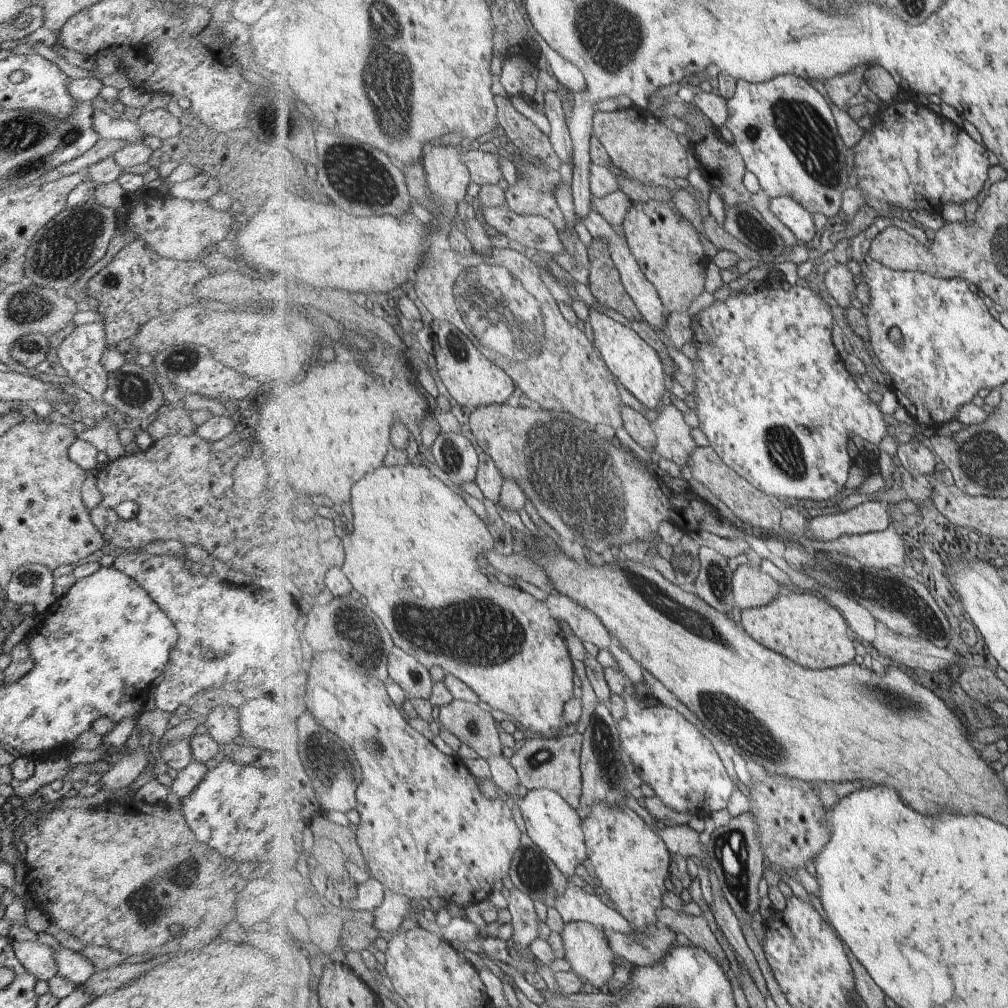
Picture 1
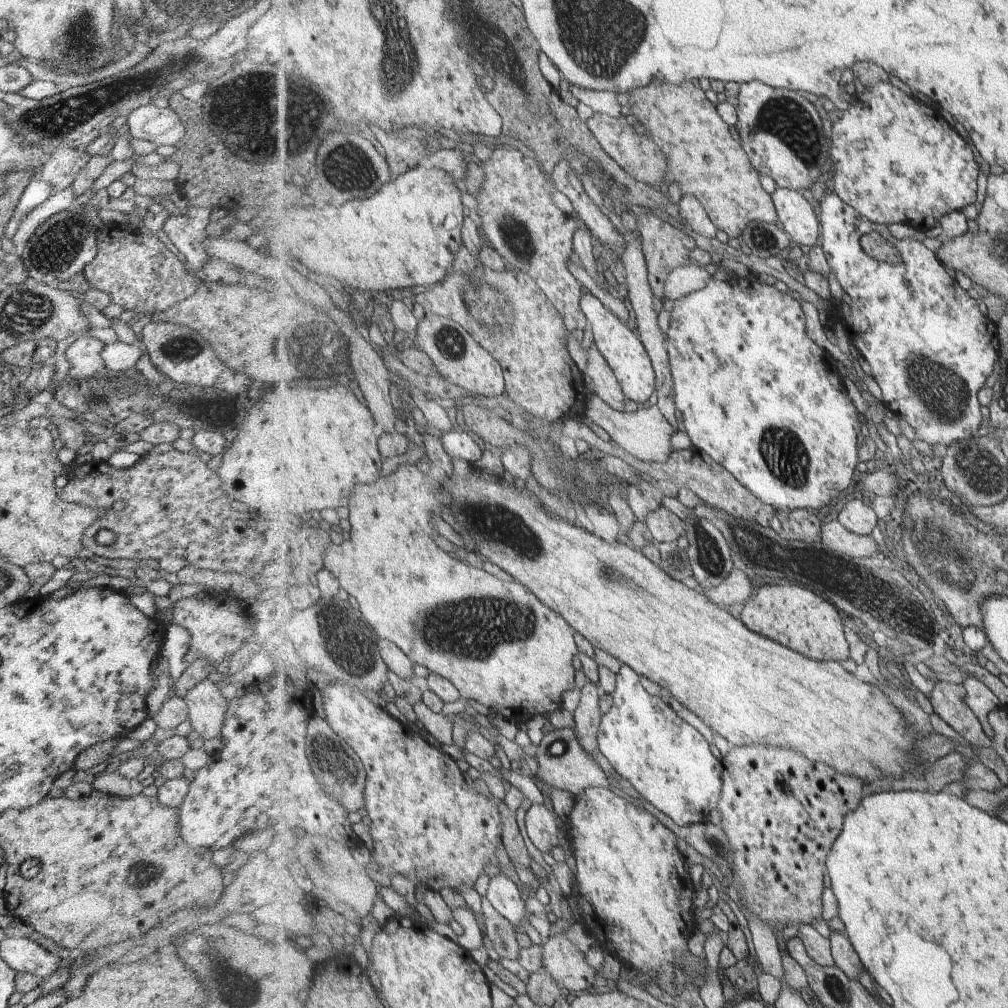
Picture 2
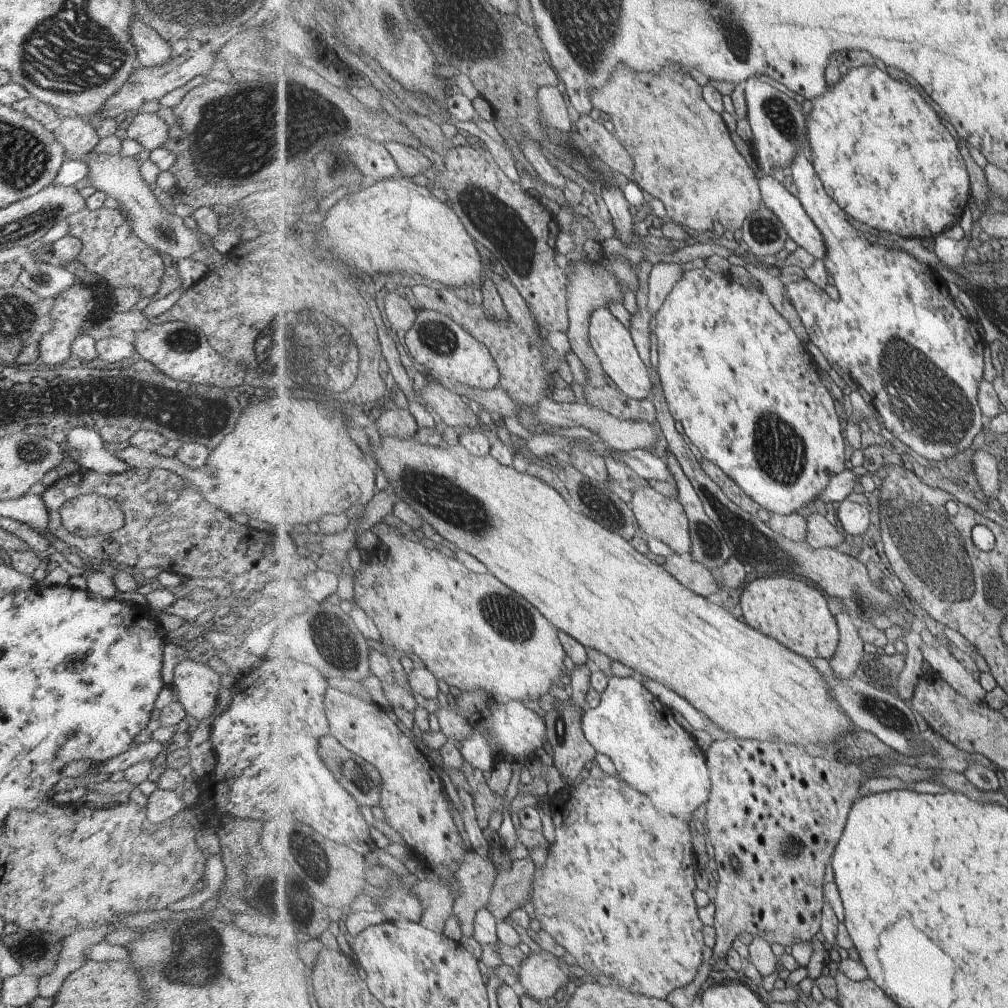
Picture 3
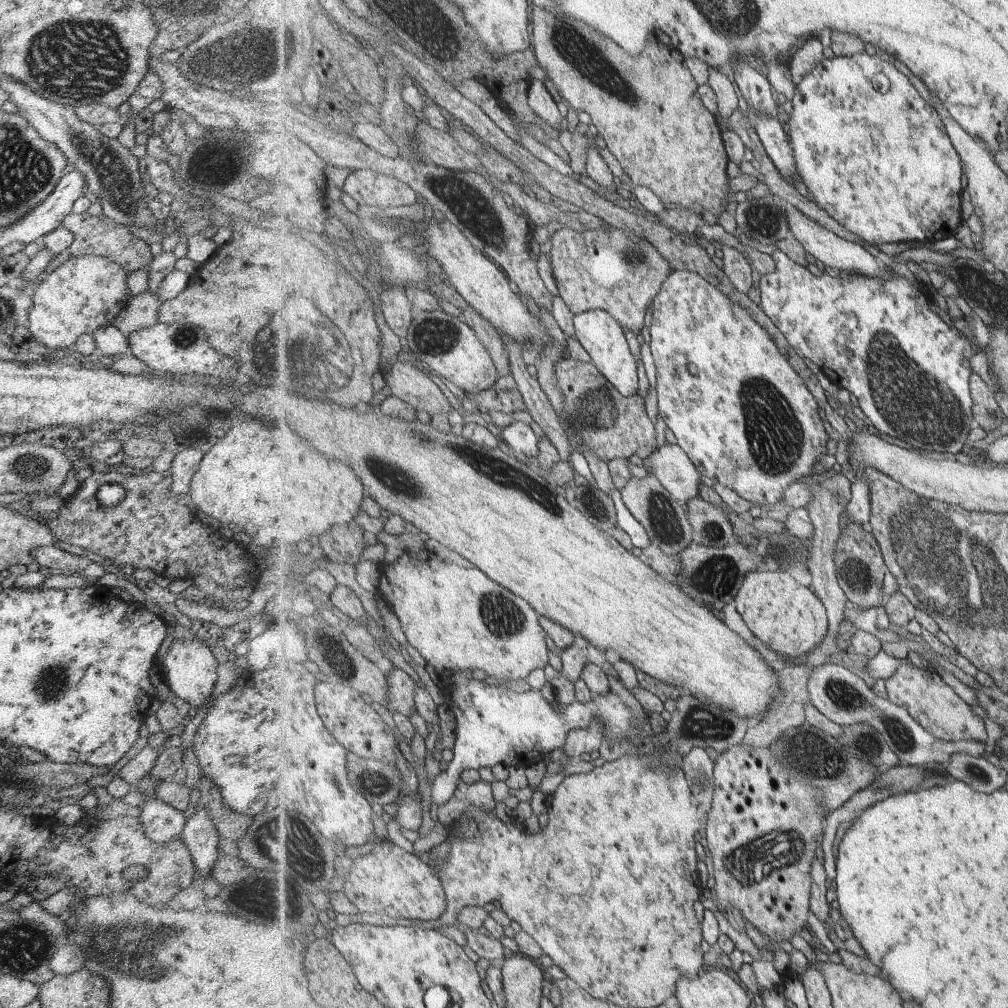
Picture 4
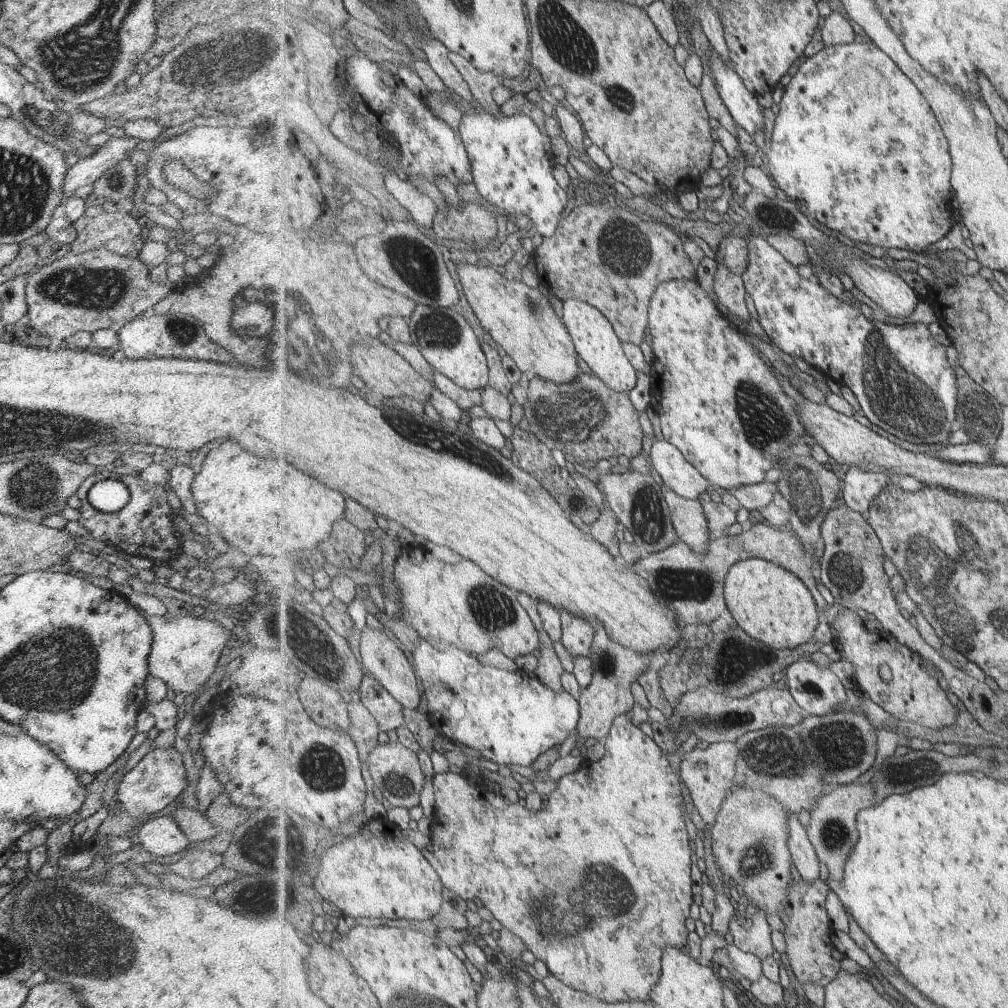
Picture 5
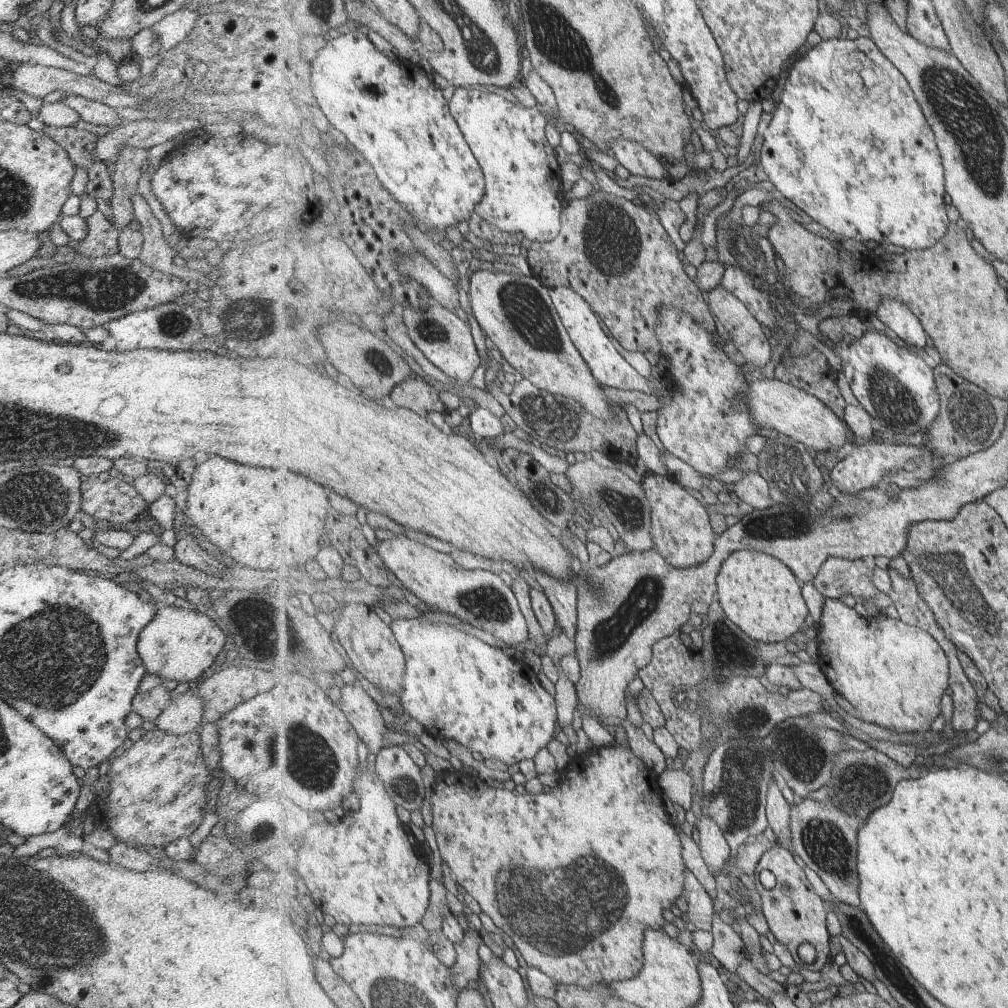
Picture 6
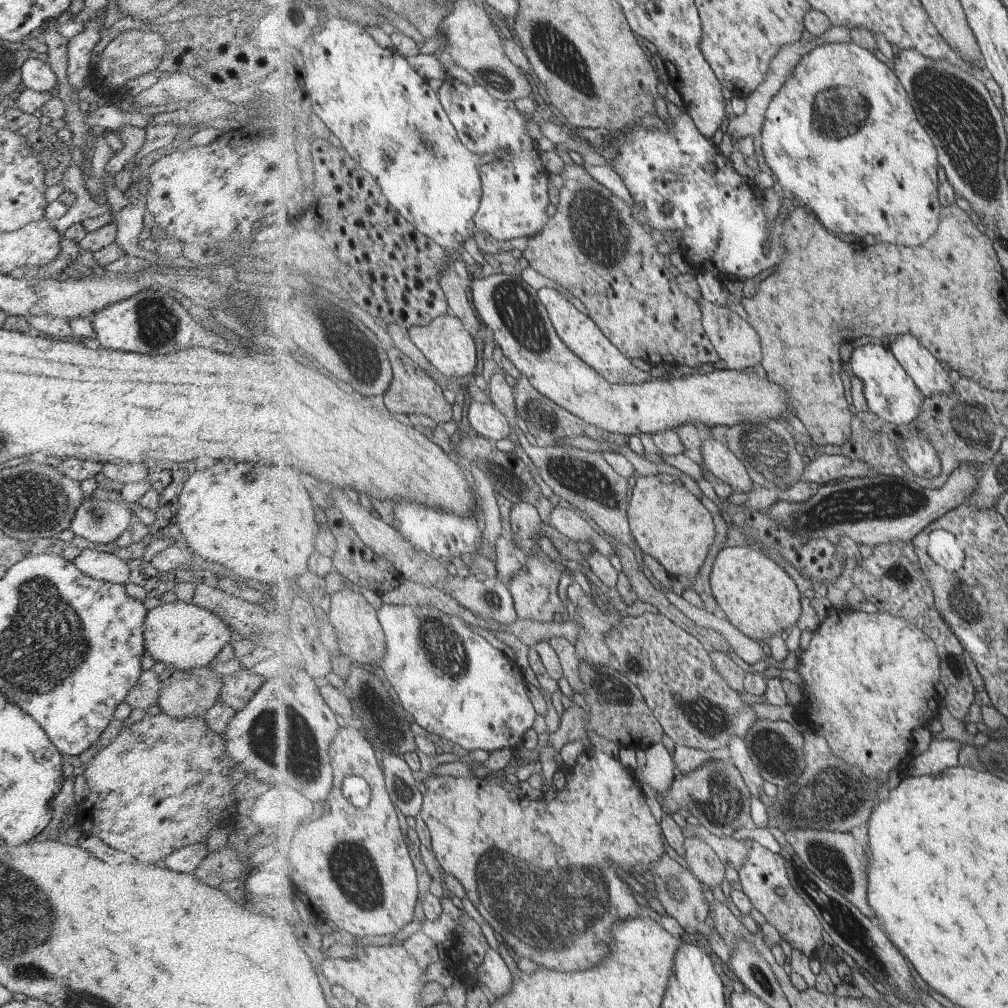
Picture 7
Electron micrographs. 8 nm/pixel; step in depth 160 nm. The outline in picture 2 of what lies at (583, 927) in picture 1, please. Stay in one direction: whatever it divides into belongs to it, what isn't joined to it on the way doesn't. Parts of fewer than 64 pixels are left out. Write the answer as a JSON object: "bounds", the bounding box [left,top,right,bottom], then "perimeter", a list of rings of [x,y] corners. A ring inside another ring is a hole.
{"bounds":[542,934,597,990],"perimeter":[[[565,934],[550,937],[542,947],[543,970],[551,974],[565,990],[596,990],[597,970],[587,962],[587,956]]]}

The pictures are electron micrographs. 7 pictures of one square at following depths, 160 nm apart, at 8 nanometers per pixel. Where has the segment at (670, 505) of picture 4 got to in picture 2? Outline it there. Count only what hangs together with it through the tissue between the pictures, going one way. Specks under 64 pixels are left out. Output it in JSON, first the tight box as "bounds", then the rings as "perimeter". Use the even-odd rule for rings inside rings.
{"bounds":[645,505,686,544],"perimeter":[[[664,505],[648,512],[645,516],[645,524],[648,526],[656,544],[675,542],[686,533],[686,526],[682,518]]]}

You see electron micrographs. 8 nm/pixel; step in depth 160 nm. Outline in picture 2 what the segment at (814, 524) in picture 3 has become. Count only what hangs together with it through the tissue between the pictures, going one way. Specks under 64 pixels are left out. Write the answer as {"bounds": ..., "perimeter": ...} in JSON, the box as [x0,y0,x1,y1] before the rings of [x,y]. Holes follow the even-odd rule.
{"bounds":[822,520,880,559],"perimeter":[[[826,520],[822,524],[822,544],[828,553],[843,554],[850,559],[872,559],[880,544],[873,536],[857,535],[841,525],[839,520]]]}

